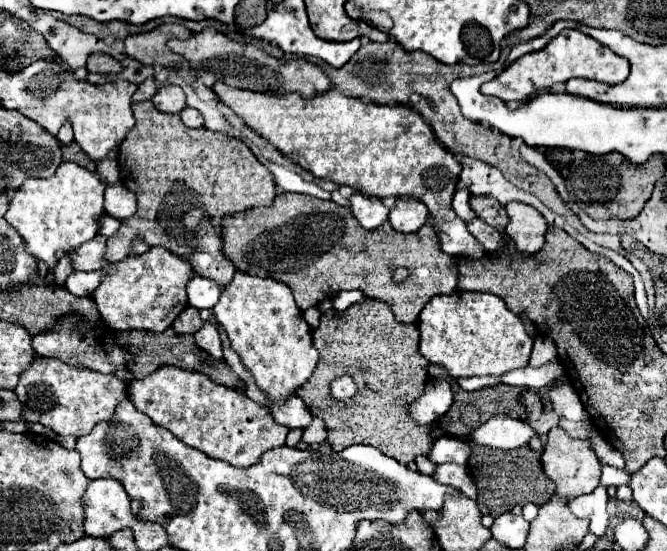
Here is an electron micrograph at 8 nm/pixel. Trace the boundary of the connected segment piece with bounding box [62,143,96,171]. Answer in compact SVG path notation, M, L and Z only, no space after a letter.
M78 143L62 145L62 159L64 159L64 161L80 163L82 167L88 167L88 171L96 171L96 163L94 163L86 153L82 153L82 149L78 147Z

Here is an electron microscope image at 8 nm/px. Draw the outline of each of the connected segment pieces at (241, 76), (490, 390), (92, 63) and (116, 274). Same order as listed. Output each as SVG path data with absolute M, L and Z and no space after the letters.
M206 27L200 33L192 33L192 37L186 41L170 39L168 47L190 63L190 69L196 71L198 79L206 87L212 87L216 81L224 81L226 85L236 87L236 89L260 91L260 93L278 95L278 97L288 95L288 93L314 97L332 89L328 77L318 65L312 65L304 59L276 59L250 43L232 41L230 37L216 31L214 27Z
M430 364L428 373L433 378L445 379L450 383L452 390L454 390L452 407L450 407L450 411L440 419L440 423L446 427L446 431L448 431L450 435L468 437L476 427L480 427L482 423L486 423L490 417L494 417L494 415L498 415L498 413L504 413L504 415L508 415L508 417L526 421L526 407L520 403L520 397L522 397L522 393L524 393L524 387L512 387L512 385L506 385L506 383L498 383L498 385L482 387L482 389L478 389L478 391L464 391L464 389L460 389L460 385L458 385L457 381L451 378L441 366Z
M96 53L96 55L88 57L86 67L90 73L122 73L122 63L104 53Z
M96 235L92 241L80 245L80 249L70 253L76 271L108 271L108 277L104 277L104 281L92 295L102 319L118 331L142 329L162 333L164 329L168 329L174 319L188 307L186 285L194 277L190 261L174 255L166 247L152 247L148 253L144 253L144 257L128 257L118 263L106 263L104 249L104 237Z

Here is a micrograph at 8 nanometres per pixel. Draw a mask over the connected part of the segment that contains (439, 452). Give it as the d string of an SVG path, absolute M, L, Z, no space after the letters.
M440 437L432 451L430 451L430 461L434 463L456 463L456 465L466 465L468 457L470 457L470 445L462 439L456 439L456 437Z

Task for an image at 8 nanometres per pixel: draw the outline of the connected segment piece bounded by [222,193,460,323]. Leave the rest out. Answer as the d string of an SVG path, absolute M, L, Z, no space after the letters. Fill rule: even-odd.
M284 193L278 195L272 207L256 207L244 213L236 213L224 219L224 253L236 263L236 269L258 275L258 277L272 277L280 283L286 283L298 307L302 311L320 305L324 299L336 297L340 291L362 289L370 299L380 299L388 303L400 323L416 323L422 307L434 295L450 295L456 291L458 285L458 257L452 257L442 251L440 239L432 225L424 225L420 231L404 235L390 229L390 223L382 223L378 229L364 229L348 207L336 205L334 201L322 201L310 195L296 195ZM398 267L408 269L408 277L400 283L392 279L392 273Z

